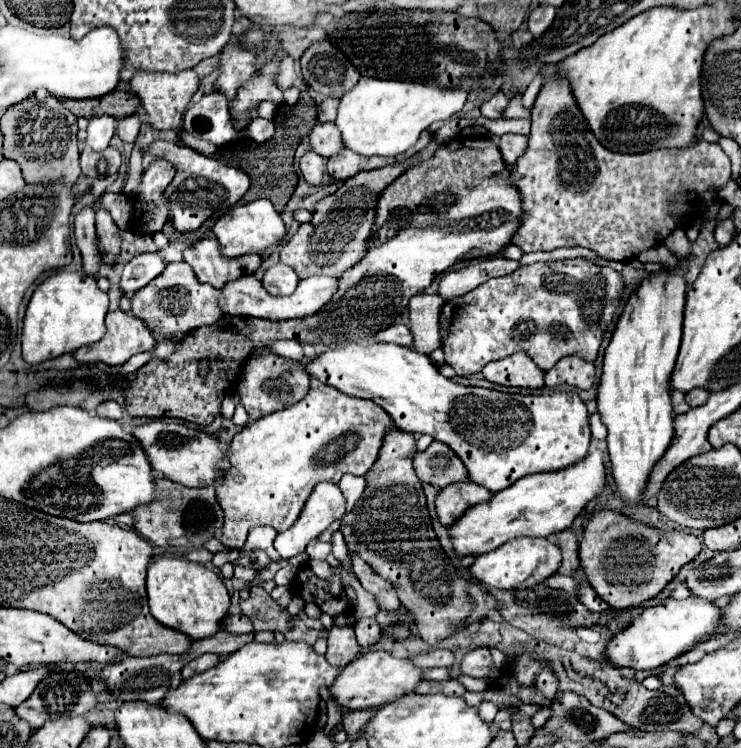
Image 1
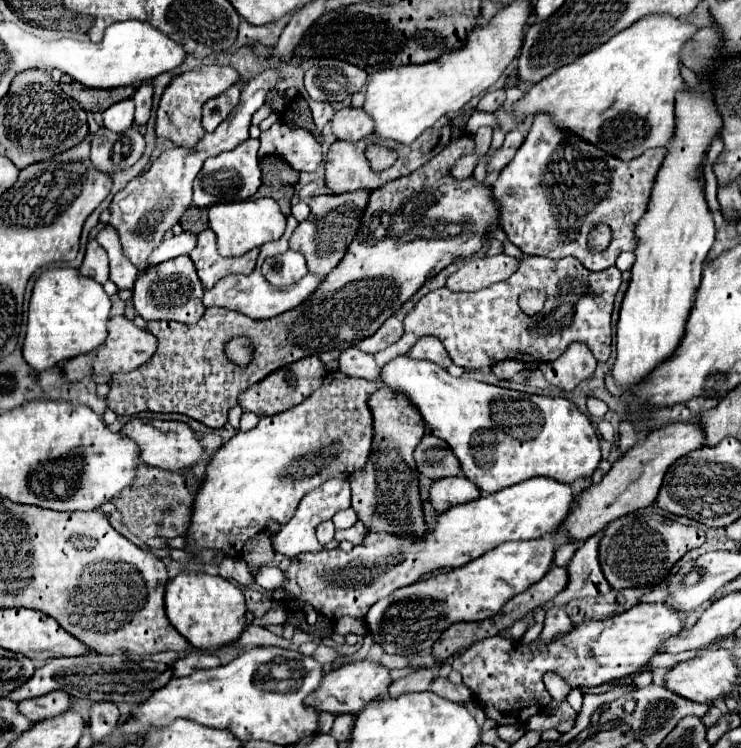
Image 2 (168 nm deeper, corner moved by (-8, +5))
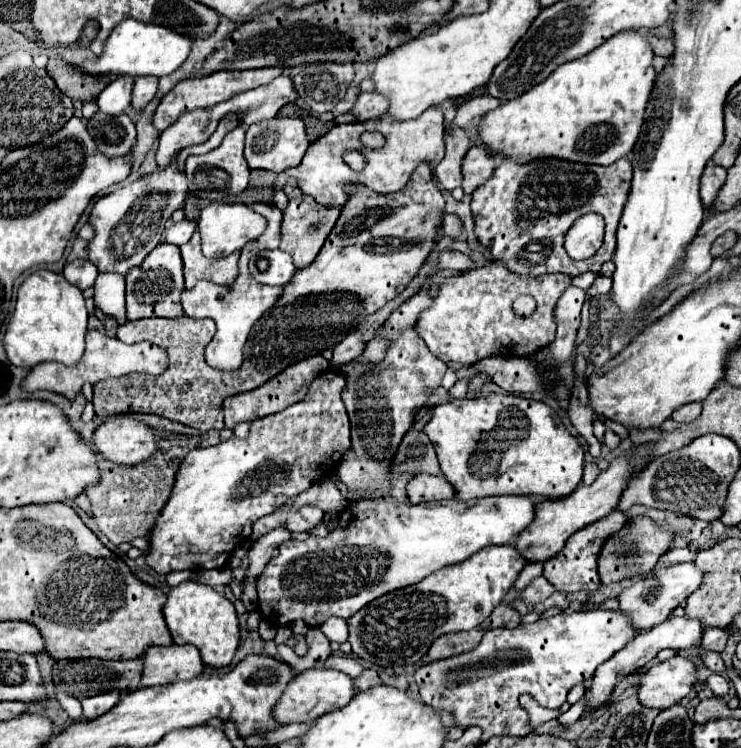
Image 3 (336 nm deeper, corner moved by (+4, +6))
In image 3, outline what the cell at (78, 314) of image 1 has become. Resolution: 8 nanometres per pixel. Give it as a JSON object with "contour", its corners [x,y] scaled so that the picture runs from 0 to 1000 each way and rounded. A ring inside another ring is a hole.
{"contour":[[[49,361],[24,385],[19,422],[5,449],[8,476],[19,489],[43,492],[54,484],[81,484],[103,489],[113,476],[119,444],[119,414],[111,388],[94,380],[84,366]]]}

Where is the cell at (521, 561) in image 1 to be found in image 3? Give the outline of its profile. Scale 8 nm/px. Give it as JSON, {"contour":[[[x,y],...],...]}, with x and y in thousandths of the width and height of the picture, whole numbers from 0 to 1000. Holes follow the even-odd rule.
{"contour":[[[656,730],[621,754],[594,759],[556,783],[502,802],[470,826],[475,872],[510,890],[564,888],[591,850],[650,834],[694,786],[710,754],[713,749],[694,730]]]}

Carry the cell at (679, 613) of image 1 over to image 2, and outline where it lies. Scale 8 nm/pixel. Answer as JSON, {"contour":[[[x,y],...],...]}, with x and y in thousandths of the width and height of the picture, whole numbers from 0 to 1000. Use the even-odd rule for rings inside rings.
{"contour":[[[861,806],[858,811],[815,830],[788,830],[772,838],[769,846],[740,860],[729,854],[704,860],[675,849],[645,857],[623,876],[613,878],[610,892],[623,900],[626,916],[637,924],[659,961],[669,964],[669,969],[704,972],[745,937],[731,910],[734,900],[753,897],[753,902],[758,902],[772,918],[807,918],[831,910],[861,900],[874,881],[888,873],[891,862],[912,849],[920,836],[923,822],[896,806]]]}

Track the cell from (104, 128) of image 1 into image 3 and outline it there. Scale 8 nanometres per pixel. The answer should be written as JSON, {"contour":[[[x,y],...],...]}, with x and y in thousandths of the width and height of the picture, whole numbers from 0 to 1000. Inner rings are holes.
{"contour":[[[159,104],[151,112],[146,112],[143,120],[138,120],[135,131],[130,131],[132,147],[146,155],[159,155],[175,142],[175,126],[178,126],[178,104]]]}

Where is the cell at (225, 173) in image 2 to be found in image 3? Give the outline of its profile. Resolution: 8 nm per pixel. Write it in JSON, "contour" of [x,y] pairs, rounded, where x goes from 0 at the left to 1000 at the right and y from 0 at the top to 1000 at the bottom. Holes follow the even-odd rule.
{"contour":[[[329,166],[318,168],[313,176],[308,176],[300,187],[300,193],[289,201],[283,201],[275,209],[254,209],[251,214],[251,235],[256,246],[256,257],[267,265],[278,267],[302,267],[305,262],[318,262],[329,257],[335,249],[337,225],[329,217]]]}

